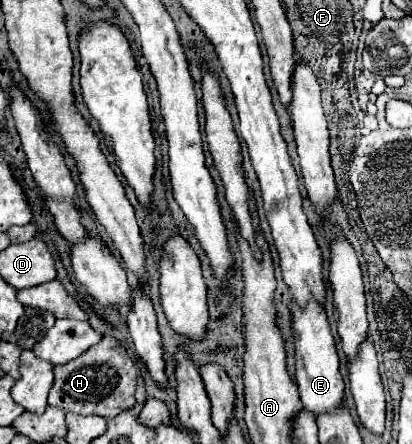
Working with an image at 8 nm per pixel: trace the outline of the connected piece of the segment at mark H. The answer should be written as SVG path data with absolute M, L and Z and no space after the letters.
M104 336L100 344L90 346L76 360L70 360L62 366L54 366L54 386L48 394L48 404L64 412L116 418L120 412L130 410L136 402L136 376L138 368L126 354L126 350L112 336Z

